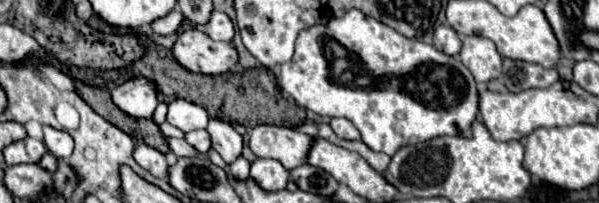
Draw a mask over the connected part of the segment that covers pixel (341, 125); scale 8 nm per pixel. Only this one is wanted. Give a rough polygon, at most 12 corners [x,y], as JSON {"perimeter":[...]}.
{"perimeter":[[331,118],[333,132],[343,140],[359,140],[347,118]]}

